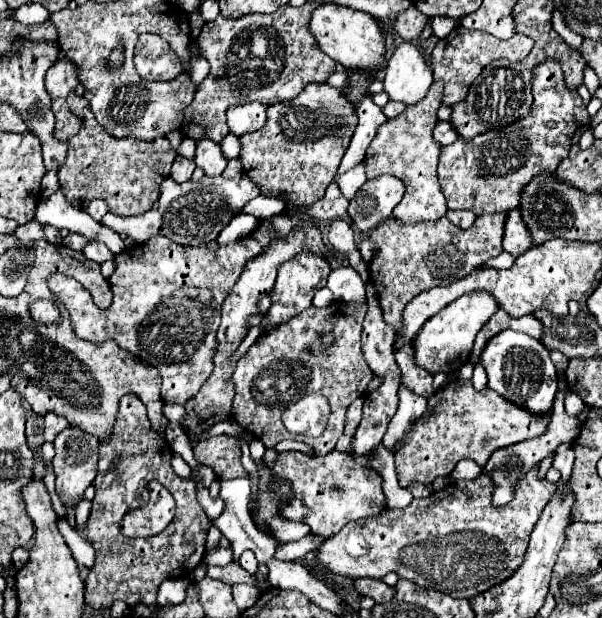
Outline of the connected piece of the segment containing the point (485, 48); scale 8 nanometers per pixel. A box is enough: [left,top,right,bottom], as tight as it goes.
[431,25,533,107]

